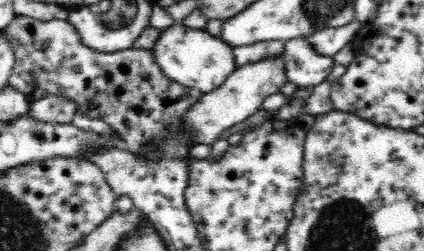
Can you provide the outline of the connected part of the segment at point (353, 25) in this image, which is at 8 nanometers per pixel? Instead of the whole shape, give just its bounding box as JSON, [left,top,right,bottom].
[305,20,364,57]

